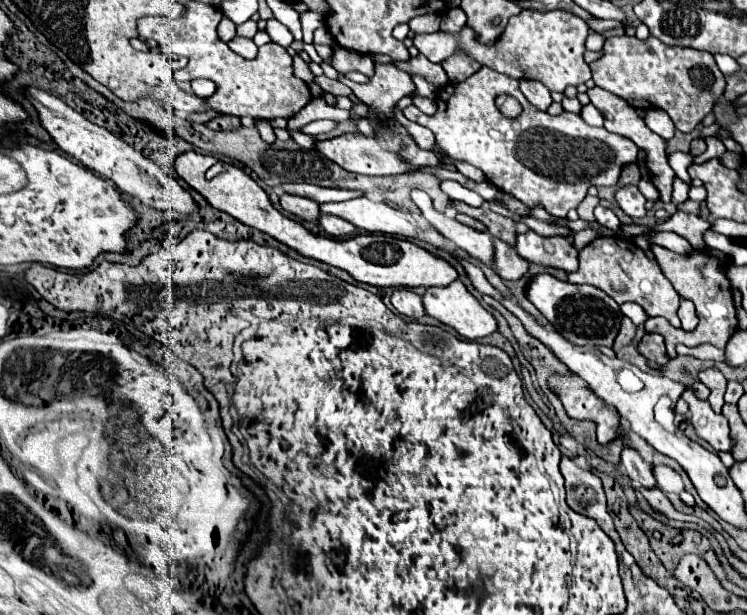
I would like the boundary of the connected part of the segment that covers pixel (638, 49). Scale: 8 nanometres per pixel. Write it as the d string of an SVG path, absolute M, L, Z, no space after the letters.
M621 36L621 38L609 38L605 40L605 52L601 58L591 62L591 72L593 80L599 88L605 88L607 92L613 92L615 96L627 100L633 108L661 108L665 110L675 128L681 132L691 132L715 106L715 102L723 96L725 92L725 76L717 68L713 54L707 54L703 50L695 48L669 48L655 36L649 36L647 40L631 38L631 36Z

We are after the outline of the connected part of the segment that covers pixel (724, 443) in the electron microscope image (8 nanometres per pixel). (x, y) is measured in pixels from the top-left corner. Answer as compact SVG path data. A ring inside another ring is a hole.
M685 388L685 402L689 404L691 424L695 426L695 432L699 438L707 440L713 450L731 450L731 438L729 438L729 424L723 414L715 414L709 406L709 402L703 402L695 396L691 388Z

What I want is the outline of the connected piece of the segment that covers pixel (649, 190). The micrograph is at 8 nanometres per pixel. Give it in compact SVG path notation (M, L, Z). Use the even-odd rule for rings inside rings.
M642 178L638 184L638 188L647 200L658 201L660 199L658 190L649 179Z

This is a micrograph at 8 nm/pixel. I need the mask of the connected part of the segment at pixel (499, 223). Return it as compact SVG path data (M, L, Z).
M467 206L465 214L477 218L479 222L483 222L491 236L495 236L495 238L499 238L499 240L503 240L511 246L515 244L515 234L517 232L515 232L515 222L511 218L501 216L493 210L489 210L489 208L471 208L471 206Z

